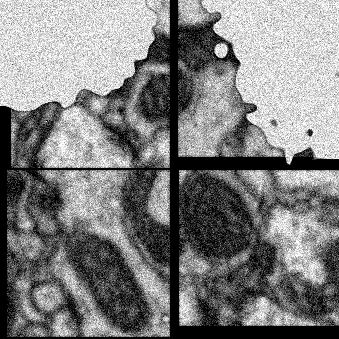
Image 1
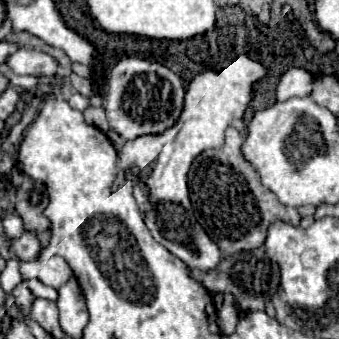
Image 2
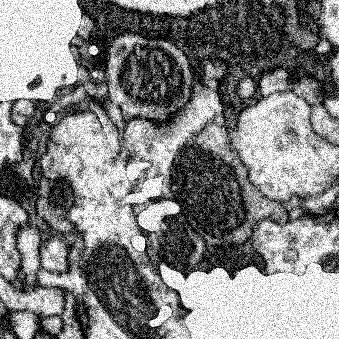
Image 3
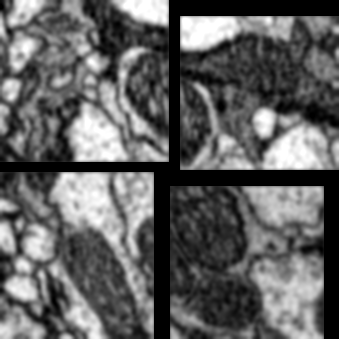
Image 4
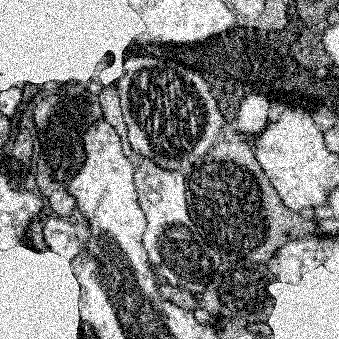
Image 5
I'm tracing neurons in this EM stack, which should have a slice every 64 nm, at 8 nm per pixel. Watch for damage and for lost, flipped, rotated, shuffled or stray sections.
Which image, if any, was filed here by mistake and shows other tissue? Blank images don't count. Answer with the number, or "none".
none

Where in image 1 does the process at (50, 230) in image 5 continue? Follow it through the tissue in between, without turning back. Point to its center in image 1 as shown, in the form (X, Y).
(29, 246)

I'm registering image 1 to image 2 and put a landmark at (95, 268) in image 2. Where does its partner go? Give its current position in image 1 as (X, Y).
(89, 294)

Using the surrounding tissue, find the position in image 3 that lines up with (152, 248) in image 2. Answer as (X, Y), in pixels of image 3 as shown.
(151, 276)

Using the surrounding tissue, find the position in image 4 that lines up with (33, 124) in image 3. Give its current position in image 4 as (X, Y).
(23, 100)

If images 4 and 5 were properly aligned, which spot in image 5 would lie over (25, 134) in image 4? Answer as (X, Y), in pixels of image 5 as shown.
(26, 142)

